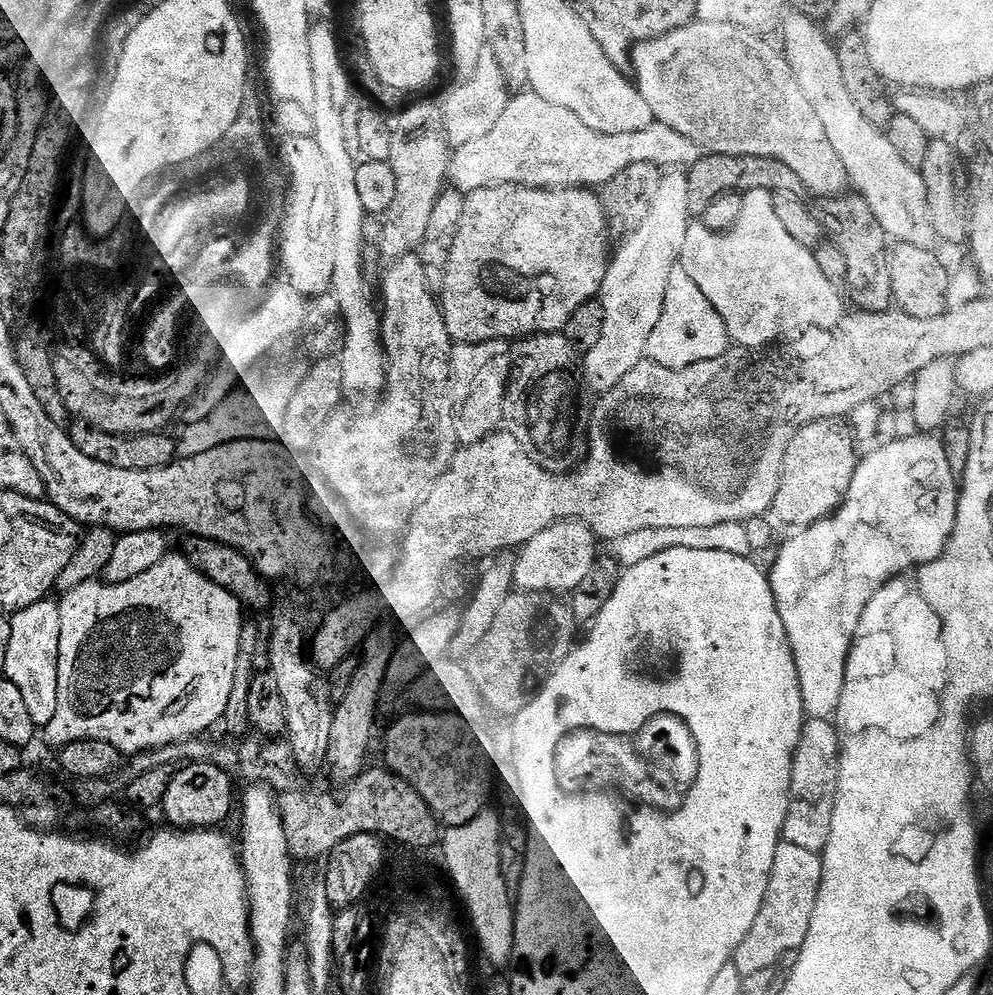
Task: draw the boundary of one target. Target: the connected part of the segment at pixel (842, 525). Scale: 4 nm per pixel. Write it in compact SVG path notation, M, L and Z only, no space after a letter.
M919 434L912 438L906 438L905 440L899 438L895 440L889 440L887 442L881 443L881 445L881 448L874 449L873 452L865 458L865 460L863 457L863 459L861 459L859 463L857 463L856 469L854 470L854 482L850 482L850 490L846 494L846 498L842 502L842 506L839 508L839 510L833 516L826 517L826 519L824 519L822 522L818 522L817 524L815 524L814 526L810 526L809 528L799 529L799 531L797 531L795 534L792 534L792 537L790 537L789 540L781 546L780 553L778 553L776 556L776 561L773 562L772 568L770 567L772 593L774 594L774 598L776 599L778 614L782 618L782 626L786 630L788 641L790 642L792 653L794 654L794 662L796 663L796 669L798 670L800 689L802 690L802 698L804 699L804 710L805 713L807 713L807 715L813 720L832 720L838 714L838 702L842 702L842 686L846 686L846 662L848 661L848 655L850 654L852 643L854 642L854 638L856 637L858 622L862 622L862 613L866 611L866 605L868 605L868 603L870 602L870 598L874 598L874 594L878 594L878 590L882 590L882 586L886 586L887 584L889 584L890 581L894 579L894 577L905 575L906 573L913 571L917 567L929 564L932 561L939 560L940 556L945 550L945 546L948 544L949 538L952 536L954 522L957 518L957 502L959 500L960 488L954 480L953 471L950 470L949 459L946 458L946 450L944 449L944 442L939 435Z

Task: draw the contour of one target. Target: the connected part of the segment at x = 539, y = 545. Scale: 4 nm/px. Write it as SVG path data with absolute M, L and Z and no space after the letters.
M561 520L551 524L529 544L523 545L516 556L514 578L521 592L546 592L549 594L571 594L590 574L597 562L598 541L585 524L578 520Z

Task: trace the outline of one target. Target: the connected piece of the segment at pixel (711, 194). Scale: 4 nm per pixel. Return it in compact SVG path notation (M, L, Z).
M713 152L705 154L700 163L693 164L687 169L688 185L690 186L690 210L692 216L703 217L705 210L710 207L714 198L722 198L727 192L739 192L741 194L750 190L766 190L773 193L778 190L790 190L803 193L804 183L786 166L786 162L774 158L758 158L757 156L739 156L738 154L718 154Z

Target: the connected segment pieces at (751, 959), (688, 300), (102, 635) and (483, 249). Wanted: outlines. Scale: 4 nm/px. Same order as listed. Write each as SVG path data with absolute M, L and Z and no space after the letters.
M783 842L778 846L774 854L774 870L770 872L770 886L766 886L766 898L762 898L762 910L758 910L758 918L754 918L750 934L742 938L734 957L741 976L777 967L787 952L799 952L806 942L806 934L810 934L810 918L814 918L823 881L824 861L821 853Z
M676 267L674 274L670 274L666 302L662 302L662 318L658 318L654 334L650 334L647 359L667 368L685 368L703 360L718 358L729 351L730 341L726 322L722 322L722 314L710 306L706 294L698 290L698 285L690 279L690 274L686 274L684 268Z
M169 554L159 560L146 574L130 578L130 582L109 584L91 580L74 590L63 593L58 600L62 618L62 634L58 642L58 711L54 719L42 730L42 736L48 739L53 750L65 748L70 742L79 740L101 740L110 742L119 752L135 754L153 752L167 744L178 744L181 740L191 740L205 735L207 728L212 728L224 719L226 704L230 699L230 690L234 687L234 672L239 654L239 635L246 621L242 605L235 596L222 586L210 582L183 554Z
M499 184L474 190L464 197L466 210L462 213L462 222L458 225L458 234L454 237L454 250L450 250L450 262L446 266L446 278L442 295L439 297L440 309L444 312L446 330L456 344L481 344L491 340L515 342L526 336L537 336L540 332L563 332L570 322L574 310L587 300L599 297L600 287L606 278L610 259L608 236L610 221L604 211L604 201L591 188L531 188L522 184Z

